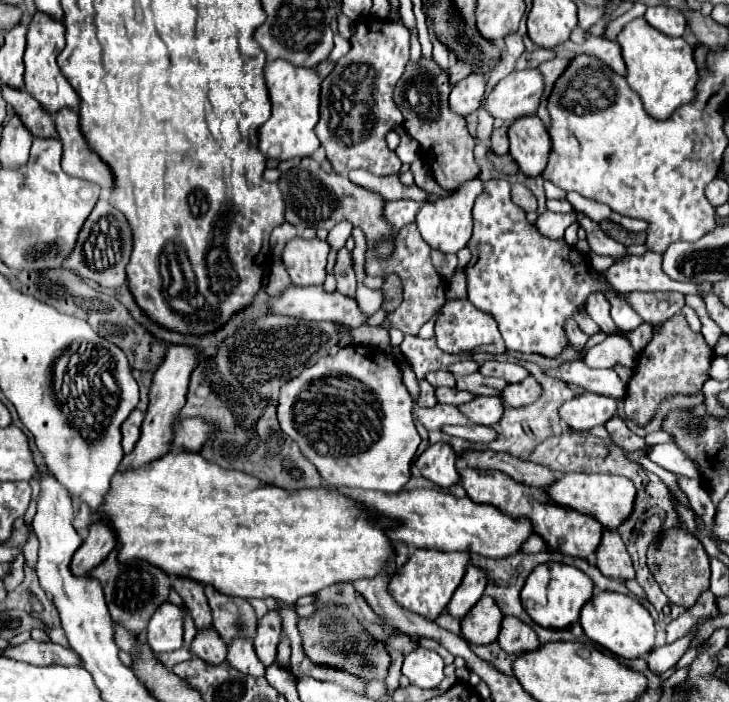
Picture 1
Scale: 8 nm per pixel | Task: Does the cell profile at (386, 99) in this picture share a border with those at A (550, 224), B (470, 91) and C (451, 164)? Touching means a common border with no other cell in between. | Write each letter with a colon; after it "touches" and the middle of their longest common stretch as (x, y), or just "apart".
A: apart
B: apart
C: touches (393, 95)

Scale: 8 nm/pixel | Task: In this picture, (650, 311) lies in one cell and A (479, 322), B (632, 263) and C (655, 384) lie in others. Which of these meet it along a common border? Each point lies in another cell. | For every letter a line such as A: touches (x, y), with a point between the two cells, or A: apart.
A: apart
B: touches (652, 291)
C: touches (670, 317)

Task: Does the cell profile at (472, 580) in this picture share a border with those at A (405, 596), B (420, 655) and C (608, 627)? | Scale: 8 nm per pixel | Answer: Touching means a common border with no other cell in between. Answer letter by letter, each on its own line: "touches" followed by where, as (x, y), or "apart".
A: touches (457, 587)
B: apart
C: apart

